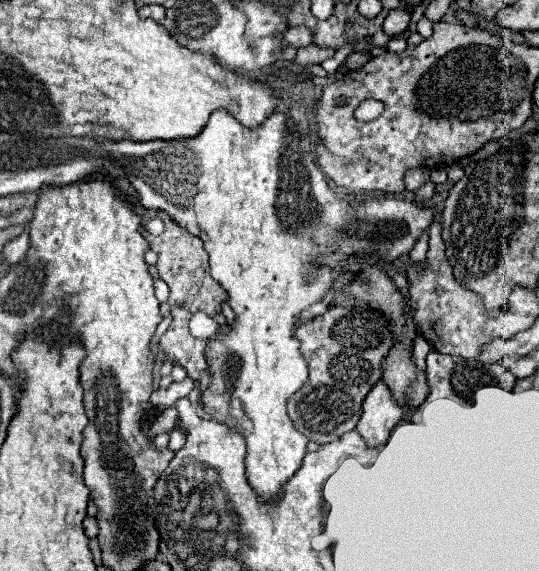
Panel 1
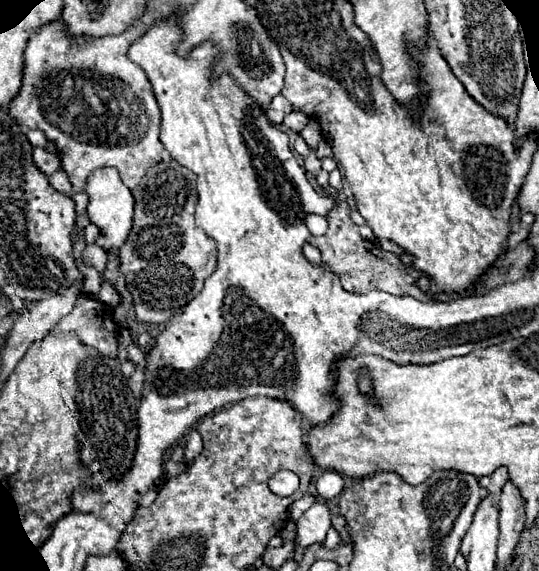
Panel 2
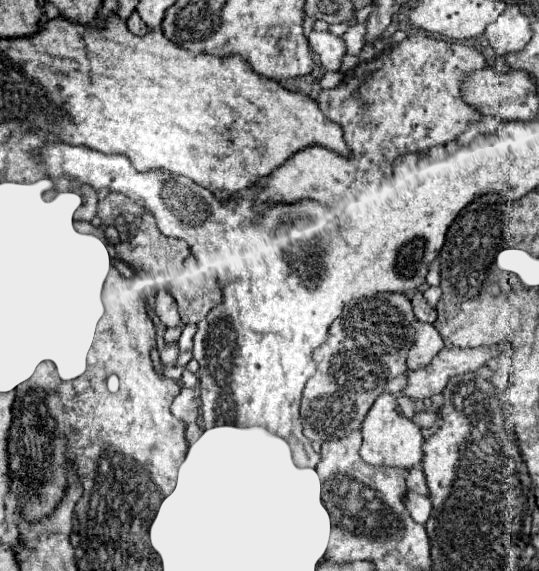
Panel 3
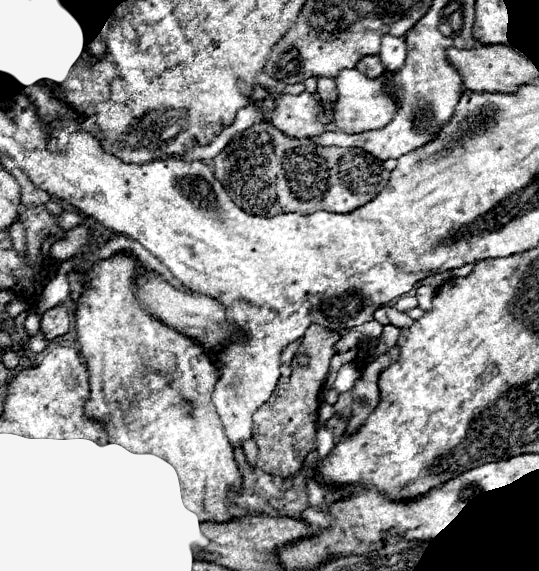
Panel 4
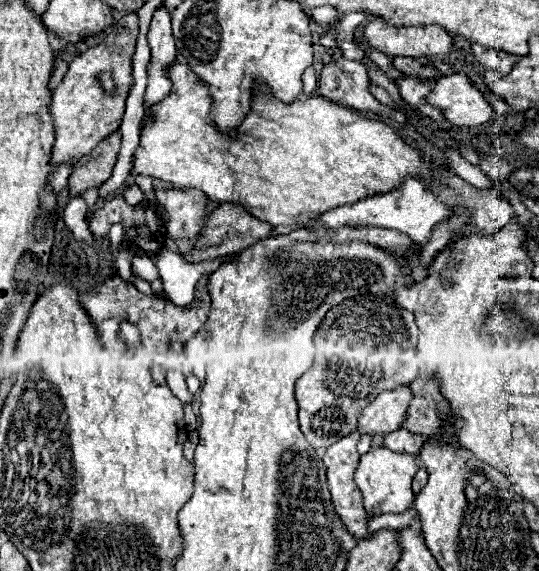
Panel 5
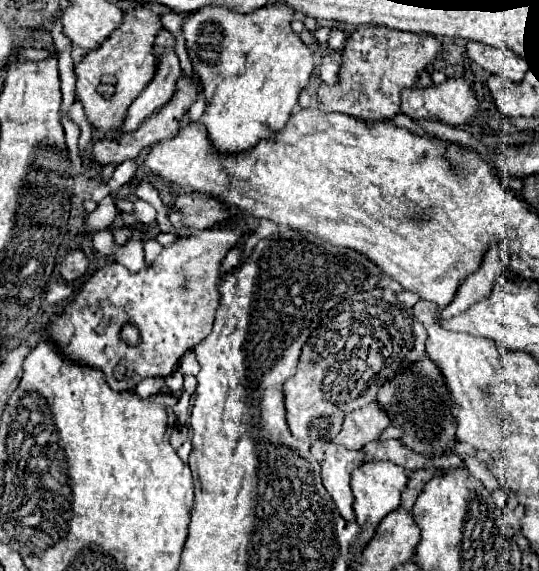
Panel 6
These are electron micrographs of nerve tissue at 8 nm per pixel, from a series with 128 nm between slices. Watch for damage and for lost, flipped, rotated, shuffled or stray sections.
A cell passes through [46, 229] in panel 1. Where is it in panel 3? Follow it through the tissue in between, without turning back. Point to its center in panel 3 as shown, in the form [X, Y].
[87, 393]

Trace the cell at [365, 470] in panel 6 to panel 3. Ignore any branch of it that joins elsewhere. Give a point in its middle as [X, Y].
[390, 439]

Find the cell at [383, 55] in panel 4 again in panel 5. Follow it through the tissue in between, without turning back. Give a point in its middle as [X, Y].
[394, 522]

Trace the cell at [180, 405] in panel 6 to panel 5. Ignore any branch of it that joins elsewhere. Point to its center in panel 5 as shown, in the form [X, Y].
[176, 380]

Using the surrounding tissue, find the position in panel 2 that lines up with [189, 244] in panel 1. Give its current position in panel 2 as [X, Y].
[360, 290]

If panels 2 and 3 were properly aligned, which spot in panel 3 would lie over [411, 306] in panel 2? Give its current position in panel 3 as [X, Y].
[143, 210]

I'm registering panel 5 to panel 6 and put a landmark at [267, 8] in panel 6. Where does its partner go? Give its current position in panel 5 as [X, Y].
[261, 8]

